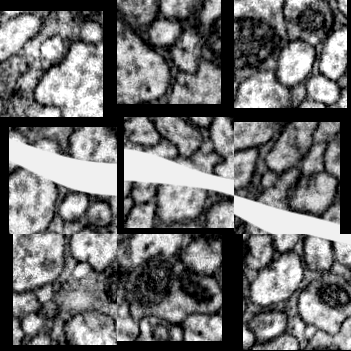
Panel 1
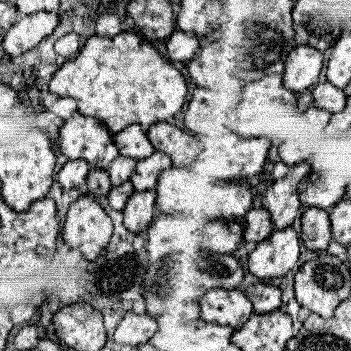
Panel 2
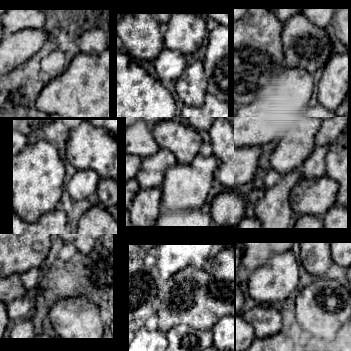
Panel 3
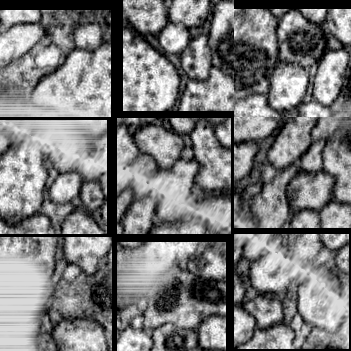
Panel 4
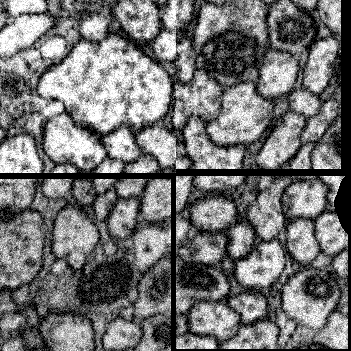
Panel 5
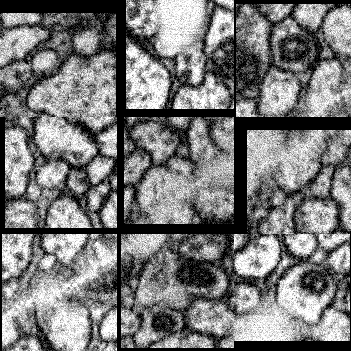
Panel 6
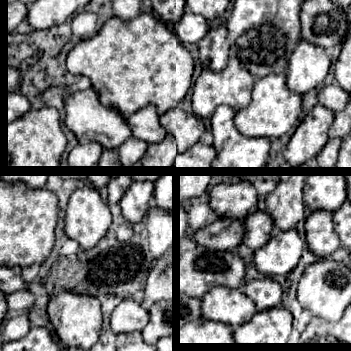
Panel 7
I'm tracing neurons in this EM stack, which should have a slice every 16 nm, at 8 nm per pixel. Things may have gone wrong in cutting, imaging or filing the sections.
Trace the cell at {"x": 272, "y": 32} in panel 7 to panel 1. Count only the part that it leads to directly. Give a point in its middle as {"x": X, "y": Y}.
{"x": 247, "y": 31}

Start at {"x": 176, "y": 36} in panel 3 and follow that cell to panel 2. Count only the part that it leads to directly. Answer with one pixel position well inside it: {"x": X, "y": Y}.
{"x": 200, "y": 12}

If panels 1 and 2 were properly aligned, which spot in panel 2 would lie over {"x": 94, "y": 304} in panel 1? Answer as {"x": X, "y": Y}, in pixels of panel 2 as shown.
{"x": 84, "y": 297}

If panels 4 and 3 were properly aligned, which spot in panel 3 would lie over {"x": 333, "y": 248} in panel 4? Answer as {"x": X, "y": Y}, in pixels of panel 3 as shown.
{"x": 344, "y": 265}

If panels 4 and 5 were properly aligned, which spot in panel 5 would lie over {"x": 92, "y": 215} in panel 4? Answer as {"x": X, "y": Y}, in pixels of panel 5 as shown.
{"x": 85, "y": 210}

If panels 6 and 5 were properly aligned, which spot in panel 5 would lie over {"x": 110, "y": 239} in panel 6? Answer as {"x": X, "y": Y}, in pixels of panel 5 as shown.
{"x": 120, "y": 239}

